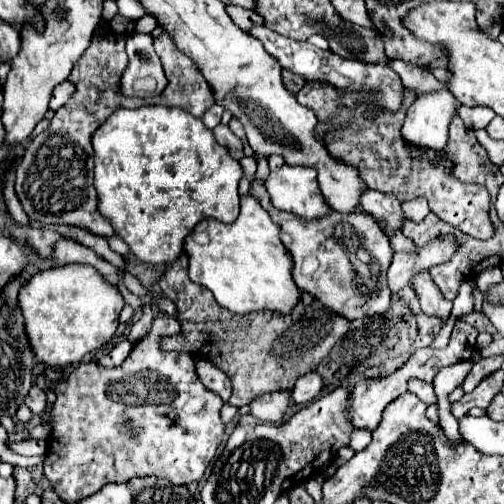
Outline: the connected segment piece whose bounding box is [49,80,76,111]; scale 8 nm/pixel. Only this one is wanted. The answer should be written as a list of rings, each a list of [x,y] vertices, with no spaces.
[[[68,80],[62,82],[54,89],[52,98],[49,102],[49,108],[53,111],[56,111],[72,97],[75,91],[75,86]]]

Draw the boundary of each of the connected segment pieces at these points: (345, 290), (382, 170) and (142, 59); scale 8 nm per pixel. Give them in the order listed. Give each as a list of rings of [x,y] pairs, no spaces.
[[[256,178],[252,182],[250,194],[280,226],[280,240],[292,254],[292,274],[300,290],[306,290],[348,320],[382,314],[388,308],[392,294],[386,284],[386,270],[392,262],[392,248],[370,214],[332,212],[314,222],[306,222],[294,214],[276,210],[262,180]]]
[[[406,90],[406,102],[398,112],[384,110],[374,122],[356,118],[356,122],[342,132],[332,132],[326,136],[326,146],[330,152],[330,140],[346,140],[334,144],[334,148],[340,148],[340,158],[354,166],[358,170],[358,176],[362,182],[372,188],[386,194],[396,196],[400,202],[424,196],[430,202],[430,210],[438,214],[444,222],[450,222],[452,226],[460,228],[462,232],[488,240],[494,236],[494,224],[490,220],[490,194],[480,184],[462,184],[456,178],[450,176],[450,166],[444,160],[438,160],[438,154],[432,150],[418,150],[414,146],[408,146],[402,136],[400,128],[406,116],[406,108],[414,102],[416,94],[412,90]]]
[[[130,34],[126,40],[126,54],[128,54],[129,63],[122,76],[122,86],[120,86],[122,94],[126,96],[160,94],[166,86],[166,76],[162,72],[160,58],[152,48],[152,36]]]

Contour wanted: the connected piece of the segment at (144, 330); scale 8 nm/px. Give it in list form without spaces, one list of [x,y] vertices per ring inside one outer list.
[[[144,306],[144,314],[142,314],[142,318],[132,326],[132,330],[130,330],[130,334],[128,334],[128,340],[134,344],[134,342],[138,342],[138,340],[142,340],[148,332],[150,332],[150,326],[152,326],[152,312],[150,312],[150,306]]]

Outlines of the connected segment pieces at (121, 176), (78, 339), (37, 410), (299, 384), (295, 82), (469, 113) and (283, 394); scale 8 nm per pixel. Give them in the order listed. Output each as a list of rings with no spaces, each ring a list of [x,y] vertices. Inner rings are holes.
[[[142,106],[134,110],[116,110],[94,132],[92,148],[98,210],[110,220],[116,236],[130,246],[140,262],[174,262],[182,252],[182,240],[200,220],[216,218],[220,222],[234,222],[238,218],[238,180],[242,178],[242,166],[214,140],[212,130],[208,130],[200,118],[194,118],[182,108]]]
[[[66,264],[36,272],[20,290],[18,302],[36,360],[52,368],[78,364],[86,354],[110,342],[124,308],[120,290],[86,264]]]
[[[34,384],[26,398],[26,406],[32,410],[32,414],[42,414],[46,410],[46,392]]]
[[[316,372],[304,374],[302,378],[296,380],[296,386],[292,390],[292,400],[296,404],[308,404],[318,398],[322,388],[324,388],[324,382],[322,382],[320,374],[316,374]]]
[[[282,70],[282,80],[284,80],[284,86],[292,92],[292,94],[296,94],[302,86],[304,86],[304,78],[302,76],[298,76],[298,74],[294,74],[294,72],[288,72],[288,70]]]
[[[458,106],[458,116],[464,120],[466,127],[478,130],[485,129],[488,126],[488,122],[490,122],[496,114],[494,114],[490,108],[486,108],[486,106]]]
[[[278,390],[278,392],[268,392],[250,402],[250,414],[262,422],[274,422],[280,424],[286,410],[290,408],[290,392],[288,390]]]

